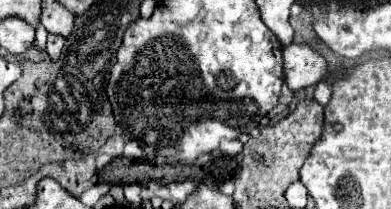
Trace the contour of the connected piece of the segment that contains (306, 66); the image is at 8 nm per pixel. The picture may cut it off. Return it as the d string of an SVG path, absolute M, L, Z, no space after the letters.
M288 44L282 50L284 76L290 90L297 92L332 76L326 58L310 44Z

